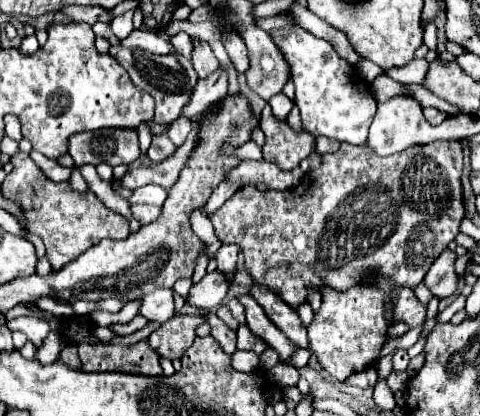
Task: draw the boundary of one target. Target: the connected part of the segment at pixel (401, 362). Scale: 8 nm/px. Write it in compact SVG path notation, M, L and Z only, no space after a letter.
M396 350L396 352L392 354L392 366L394 366L394 372L404 372L406 366L408 366L408 362L410 362L410 358L408 358L406 350Z

